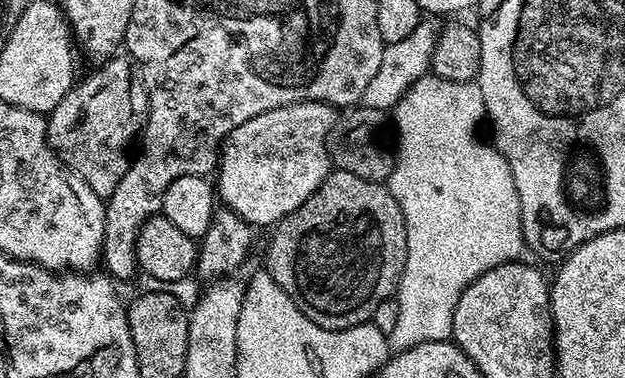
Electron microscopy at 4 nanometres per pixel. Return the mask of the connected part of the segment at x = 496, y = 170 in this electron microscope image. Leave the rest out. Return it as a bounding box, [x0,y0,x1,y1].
[386,73,525,351]

